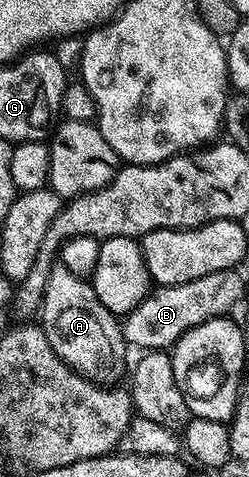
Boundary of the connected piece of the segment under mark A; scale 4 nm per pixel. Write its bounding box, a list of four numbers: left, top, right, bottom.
[40,260,128,384]

